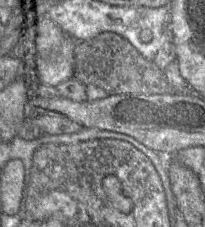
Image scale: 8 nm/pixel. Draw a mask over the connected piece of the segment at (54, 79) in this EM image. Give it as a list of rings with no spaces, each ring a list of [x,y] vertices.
[[[66,36],[59,55],[53,62],[41,62],[37,67],[39,83],[57,87],[74,75],[74,51],[76,42]]]

